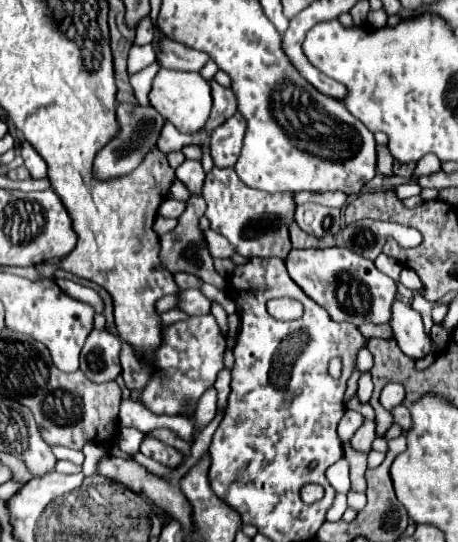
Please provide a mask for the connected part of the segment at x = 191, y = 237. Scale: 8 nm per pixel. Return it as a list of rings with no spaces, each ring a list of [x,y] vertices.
[[[191,195],[191,199],[187,201],[185,213],[179,217],[177,227],[171,229],[167,235],[161,237],[159,259],[161,259],[161,263],[163,263],[163,269],[171,271],[173,275],[179,273],[179,271],[193,273],[193,275],[197,275],[199,279],[203,279],[205,283],[211,283],[211,285],[215,285],[217,289],[225,289],[227,281],[225,281],[225,277],[221,277],[221,275],[215,271],[213,259],[211,259],[209,251],[207,251],[203,233],[201,233],[201,229],[199,229],[199,219],[203,217],[203,213],[205,213],[205,199],[203,199],[203,195]]]

